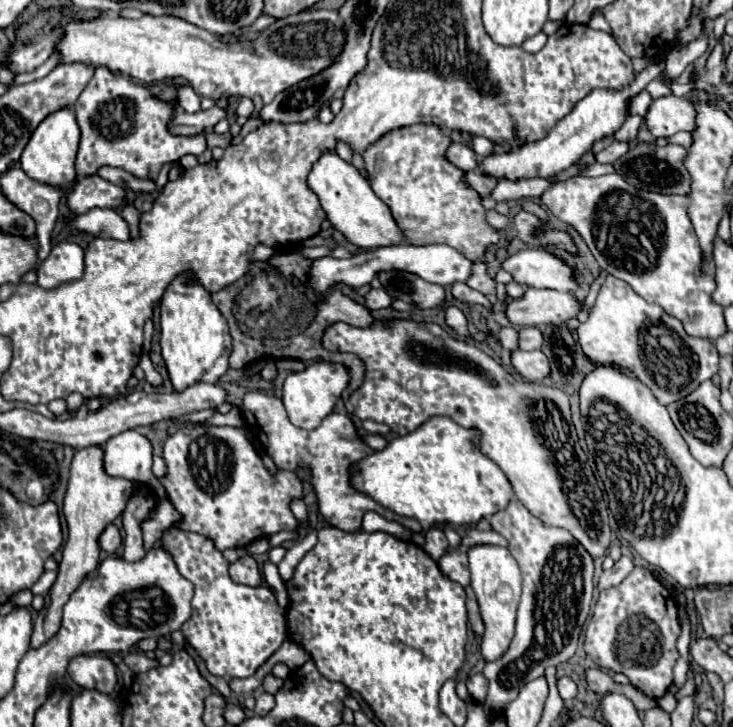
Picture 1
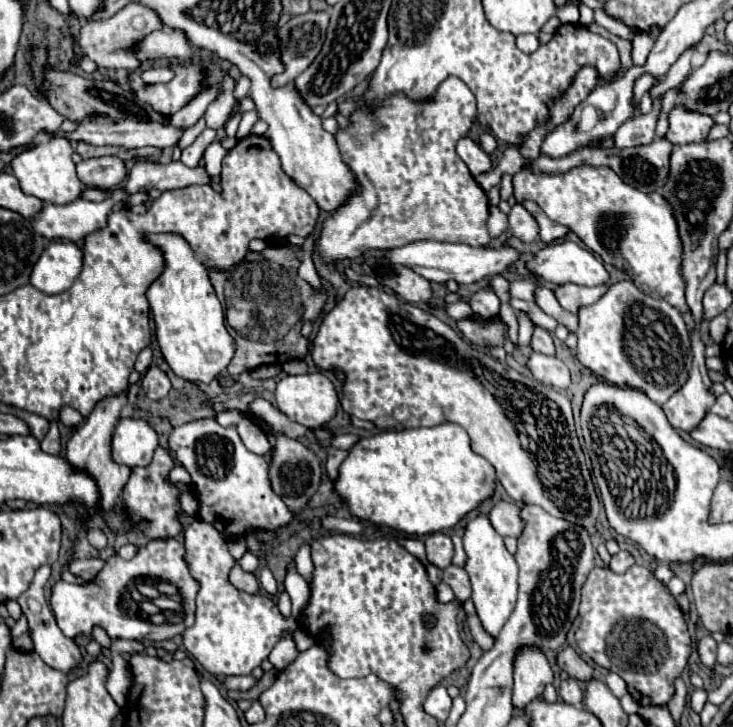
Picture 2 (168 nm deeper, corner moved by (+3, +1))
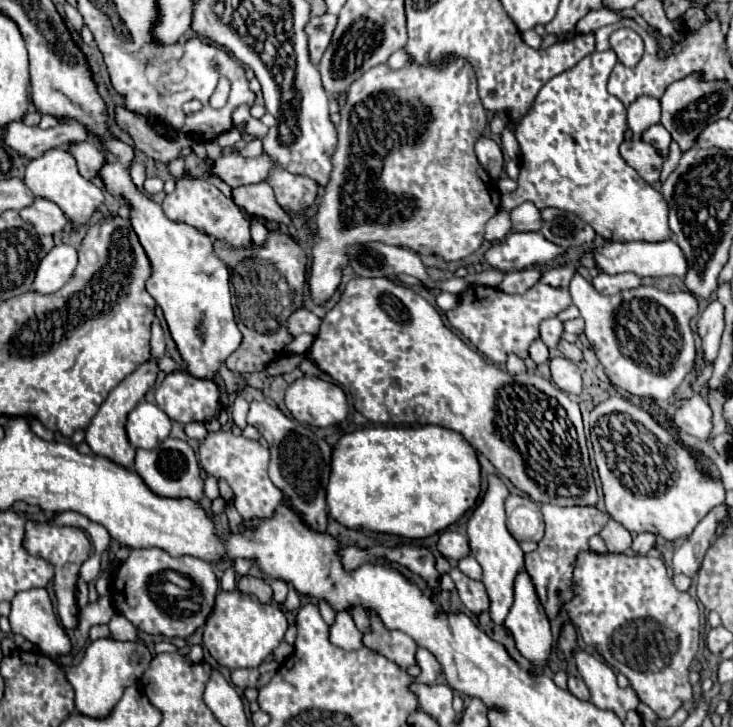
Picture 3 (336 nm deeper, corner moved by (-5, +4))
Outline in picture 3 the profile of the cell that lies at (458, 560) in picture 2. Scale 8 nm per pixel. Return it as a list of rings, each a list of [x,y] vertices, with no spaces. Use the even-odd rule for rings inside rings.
[[[474,556],[462,558],[462,560],[458,562],[458,568],[460,568],[468,578],[472,578],[472,580],[480,580],[480,576],[482,576],[482,568],[480,568],[480,564],[476,562]]]

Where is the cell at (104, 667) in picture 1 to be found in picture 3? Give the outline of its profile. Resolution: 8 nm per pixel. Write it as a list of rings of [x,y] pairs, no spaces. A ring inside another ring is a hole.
[[[34,588],[34,590],[24,590],[24,592],[18,592],[12,600],[10,600],[10,626],[12,626],[12,632],[14,634],[20,634],[24,636],[26,640],[30,640],[34,646],[38,646],[44,654],[56,658],[56,656],[62,656],[62,654],[68,654],[72,650],[72,644],[70,644],[70,638],[66,636],[64,628],[60,628],[58,620],[56,620],[56,614],[52,610],[52,602],[50,602],[50,596],[46,592],[46,588]]]

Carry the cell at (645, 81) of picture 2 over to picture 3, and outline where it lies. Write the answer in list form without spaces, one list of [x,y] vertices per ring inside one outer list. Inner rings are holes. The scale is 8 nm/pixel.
[[[642,96],[634,104],[628,106],[628,128],[638,138],[650,126],[660,122],[660,102],[650,96]]]

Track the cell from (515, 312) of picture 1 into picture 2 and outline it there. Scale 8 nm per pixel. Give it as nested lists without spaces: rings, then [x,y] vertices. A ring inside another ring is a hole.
[[[560,285],[554,289],[554,295],[558,299],[558,303],[562,305],[562,309],[566,309],[568,313],[578,313],[580,307],[588,307],[592,303],[596,303],[596,299],[600,299],[600,295],[604,295],[606,285],[598,285],[598,287],[580,287],[580,285]]]

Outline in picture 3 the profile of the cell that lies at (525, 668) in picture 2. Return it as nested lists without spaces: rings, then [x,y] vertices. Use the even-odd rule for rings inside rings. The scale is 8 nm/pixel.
[[[520,570],[516,574],[516,580],[514,580],[514,604],[510,608],[510,614],[508,614],[506,622],[504,622],[504,626],[512,632],[512,636],[516,640],[516,646],[522,652],[522,656],[526,656],[532,662],[532,672],[540,674],[542,668],[546,666],[548,654],[552,650],[552,634],[550,634],[548,616],[546,616],[546,612],[544,612],[544,608],[540,604],[540,598],[536,594],[532,578],[528,576],[526,570]]]

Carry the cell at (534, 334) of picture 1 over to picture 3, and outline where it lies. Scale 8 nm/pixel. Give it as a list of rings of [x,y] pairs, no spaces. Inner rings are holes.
[[[564,338],[560,340],[560,344],[558,344],[558,350],[568,358],[568,360],[572,360],[572,362],[582,362],[584,360],[584,356],[582,356],[582,350],[576,346],[576,344],[570,344],[570,342],[566,342]]]

